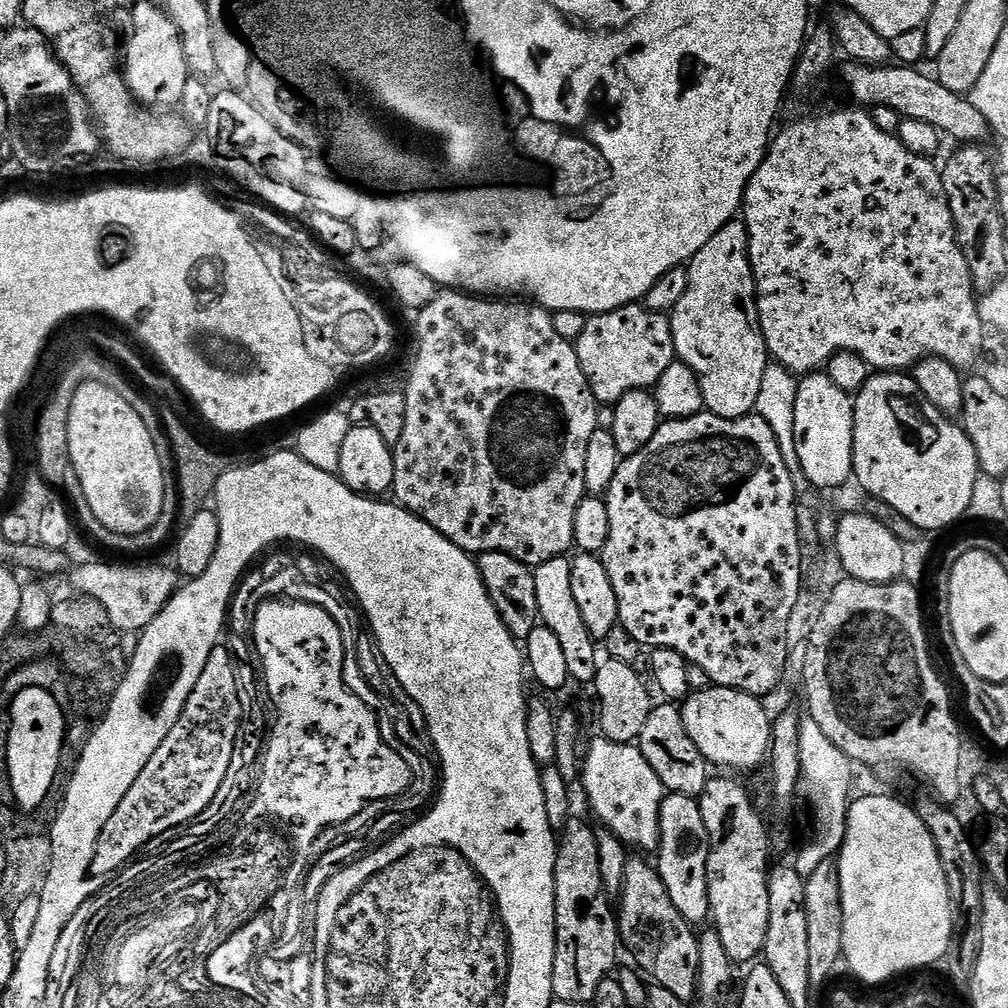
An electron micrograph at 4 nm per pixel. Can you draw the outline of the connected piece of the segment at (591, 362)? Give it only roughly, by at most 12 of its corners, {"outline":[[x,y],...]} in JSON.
{"outline":[[640,302],[589,315],[574,343],[600,406],[677,359],[671,319]]}

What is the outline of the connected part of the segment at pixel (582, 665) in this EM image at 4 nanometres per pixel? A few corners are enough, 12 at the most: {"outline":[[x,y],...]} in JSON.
{"outline":[[573,561],[535,568],[539,623],[554,632],[573,681],[591,685],[597,641],[574,602]]}

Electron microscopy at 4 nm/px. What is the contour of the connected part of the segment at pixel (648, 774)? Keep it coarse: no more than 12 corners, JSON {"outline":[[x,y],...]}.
{"outline":[[635,743],[582,760],[592,812],[629,849],[660,847],[662,778]]}

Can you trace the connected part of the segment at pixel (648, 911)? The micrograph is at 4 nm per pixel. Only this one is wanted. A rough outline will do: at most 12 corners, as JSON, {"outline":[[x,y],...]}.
{"outline":[[629,859],[618,927],[655,987],[697,999],[700,941],[651,863]]}

